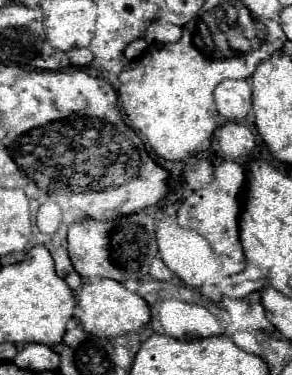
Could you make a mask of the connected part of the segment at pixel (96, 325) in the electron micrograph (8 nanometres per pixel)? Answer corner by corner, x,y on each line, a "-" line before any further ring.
89,278
79,288
77,304
81,308
81,326
99,338
113,338
144,330
144,324
150,320
150,307
145,304
145,300
129,292
121,282
111,278

